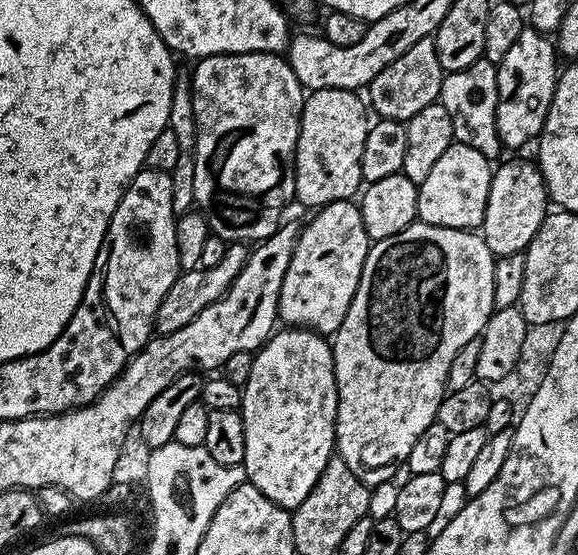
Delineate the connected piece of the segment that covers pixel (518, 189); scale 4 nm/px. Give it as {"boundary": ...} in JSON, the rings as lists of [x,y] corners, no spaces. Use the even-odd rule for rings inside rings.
{"boundary":[[[511,159],[508,163],[500,162],[494,168],[489,185],[489,201],[485,205],[485,217],[481,234],[485,245],[492,255],[512,255],[518,251],[526,252],[527,246],[537,237],[537,229],[541,229],[543,218],[549,214],[549,196],[543,175],[539,172],[538,162],[527,159]]]}

